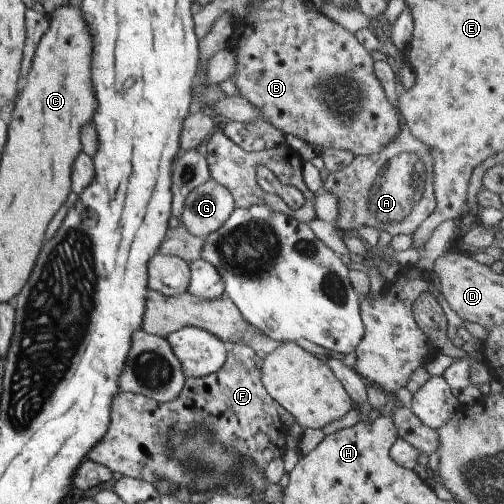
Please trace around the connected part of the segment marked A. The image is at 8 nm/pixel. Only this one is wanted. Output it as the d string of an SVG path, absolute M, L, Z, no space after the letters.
M399 117L398 133L379 151L369 156L357 155L341 170L330 172L322 183L321 190L329 191L338 200L338 225L343 233L355 233L359 226L372 226L391 236L409 235L433 214L436 200L432 189L433 159L431 150L420 146L419 142L410 134L410 130L403 118Z

